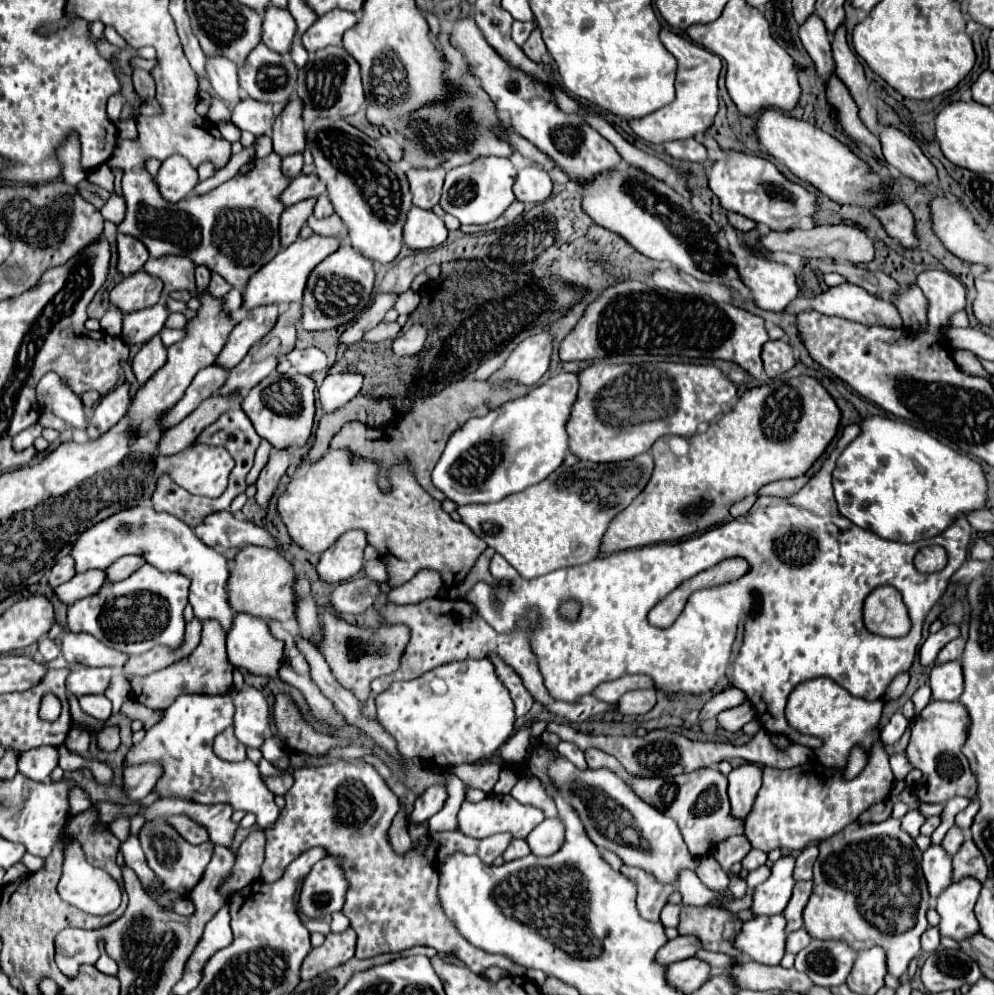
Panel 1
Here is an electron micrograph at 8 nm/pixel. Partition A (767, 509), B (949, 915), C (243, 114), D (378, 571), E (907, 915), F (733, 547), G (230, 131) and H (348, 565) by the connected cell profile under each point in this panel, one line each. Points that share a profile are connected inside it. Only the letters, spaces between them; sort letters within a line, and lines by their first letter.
A F
B
C
D
E
G
H

